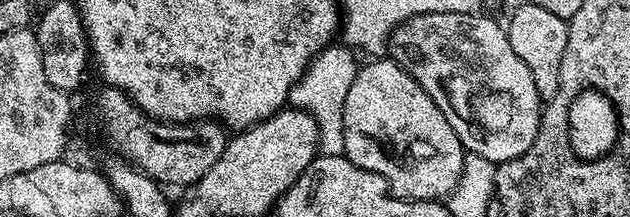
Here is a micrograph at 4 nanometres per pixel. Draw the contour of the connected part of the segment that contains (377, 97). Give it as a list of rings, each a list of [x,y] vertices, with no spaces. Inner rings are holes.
[[[397,60],[374,61],[359,68],[343,105],[343,154],[356,167],[372,171],[386,180],[389,192],[406,201],[436,201],[449,198],[462,174],[464,150],[452,123],[444,119],[440,107],[416,83]]]

